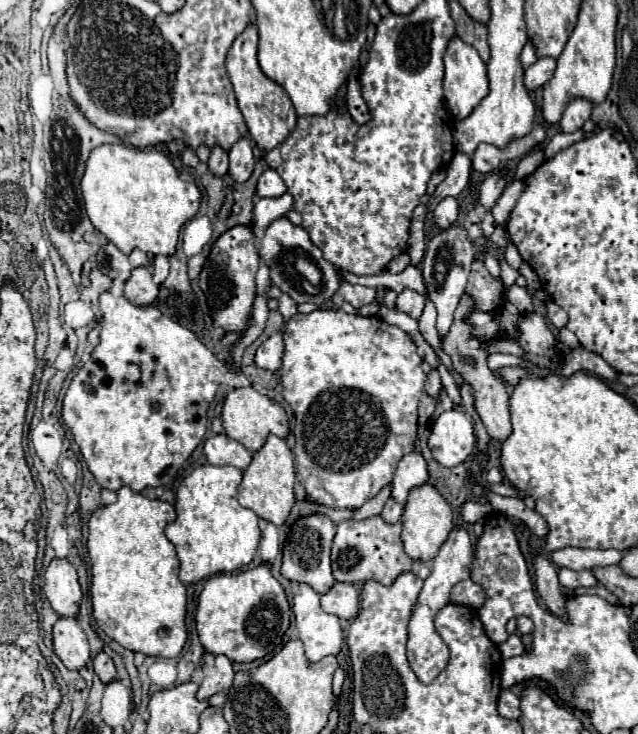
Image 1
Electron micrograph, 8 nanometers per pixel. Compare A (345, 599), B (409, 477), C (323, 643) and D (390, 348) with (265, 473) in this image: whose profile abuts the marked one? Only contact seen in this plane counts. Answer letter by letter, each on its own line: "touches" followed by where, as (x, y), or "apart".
A: apart
B: apart
C: apart
D: touches (294, 461)

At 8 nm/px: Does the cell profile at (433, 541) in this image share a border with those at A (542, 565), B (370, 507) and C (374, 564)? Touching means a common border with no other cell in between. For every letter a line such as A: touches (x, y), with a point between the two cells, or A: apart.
A: apart
B: apart
C: touches (402, 543)

